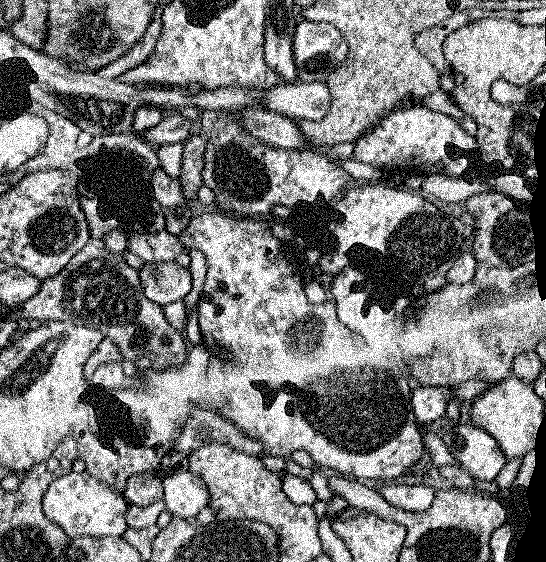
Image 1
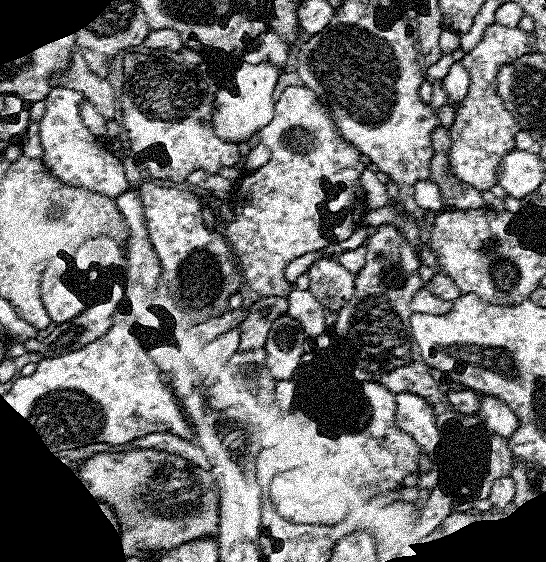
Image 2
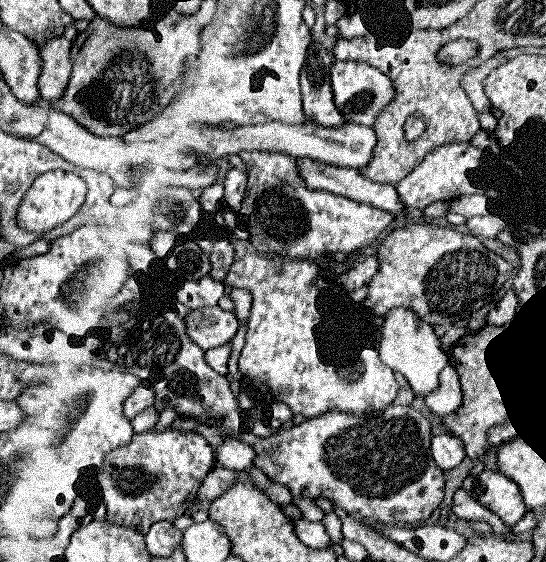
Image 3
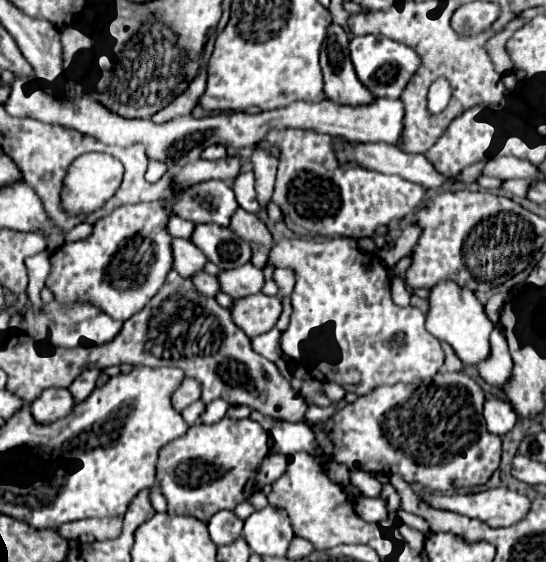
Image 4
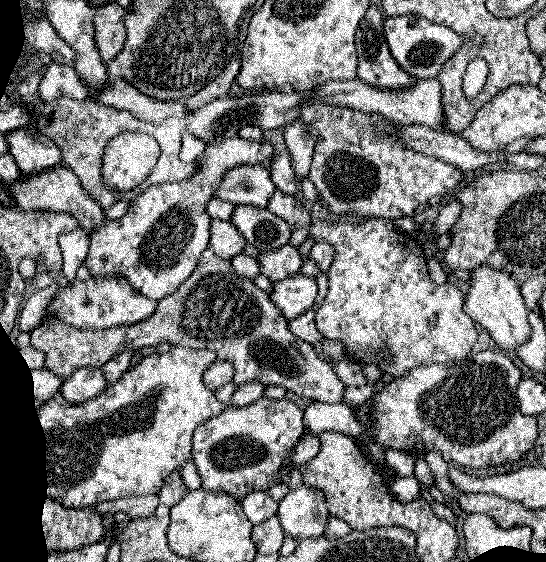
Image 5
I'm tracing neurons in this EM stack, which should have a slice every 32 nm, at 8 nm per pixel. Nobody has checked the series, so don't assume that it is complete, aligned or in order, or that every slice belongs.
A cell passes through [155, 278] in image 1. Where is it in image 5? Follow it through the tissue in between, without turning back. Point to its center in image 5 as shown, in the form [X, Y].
[296, 296]

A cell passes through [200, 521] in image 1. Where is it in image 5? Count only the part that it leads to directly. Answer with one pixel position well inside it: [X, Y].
[337, 528]

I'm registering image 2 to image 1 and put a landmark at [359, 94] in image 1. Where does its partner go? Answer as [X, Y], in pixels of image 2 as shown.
[68, 223]

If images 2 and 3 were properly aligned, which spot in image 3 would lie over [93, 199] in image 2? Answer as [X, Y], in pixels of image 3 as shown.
[403, 165]

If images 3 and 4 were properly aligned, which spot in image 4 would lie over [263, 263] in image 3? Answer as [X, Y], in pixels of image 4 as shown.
[300, 245]

